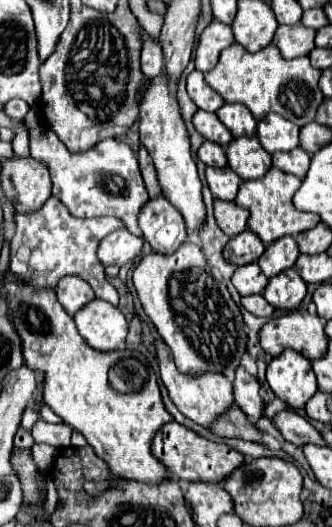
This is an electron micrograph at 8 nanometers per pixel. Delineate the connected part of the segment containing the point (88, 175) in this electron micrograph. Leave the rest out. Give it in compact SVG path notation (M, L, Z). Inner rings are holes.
M36 128L30 130L30 154L48 166L52 176L52 194L64 202L70 214L78 218L114 216L120 218L134 234L142 236L136 216L148 200L148 192L138 170L136 154L126 142L106 138L86 152L70 152L52 130Z

